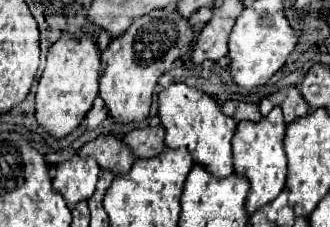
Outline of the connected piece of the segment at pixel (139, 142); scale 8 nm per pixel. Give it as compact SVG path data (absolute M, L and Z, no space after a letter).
M164 127L134 129L122 137L136 159L152 159L164 151Z

